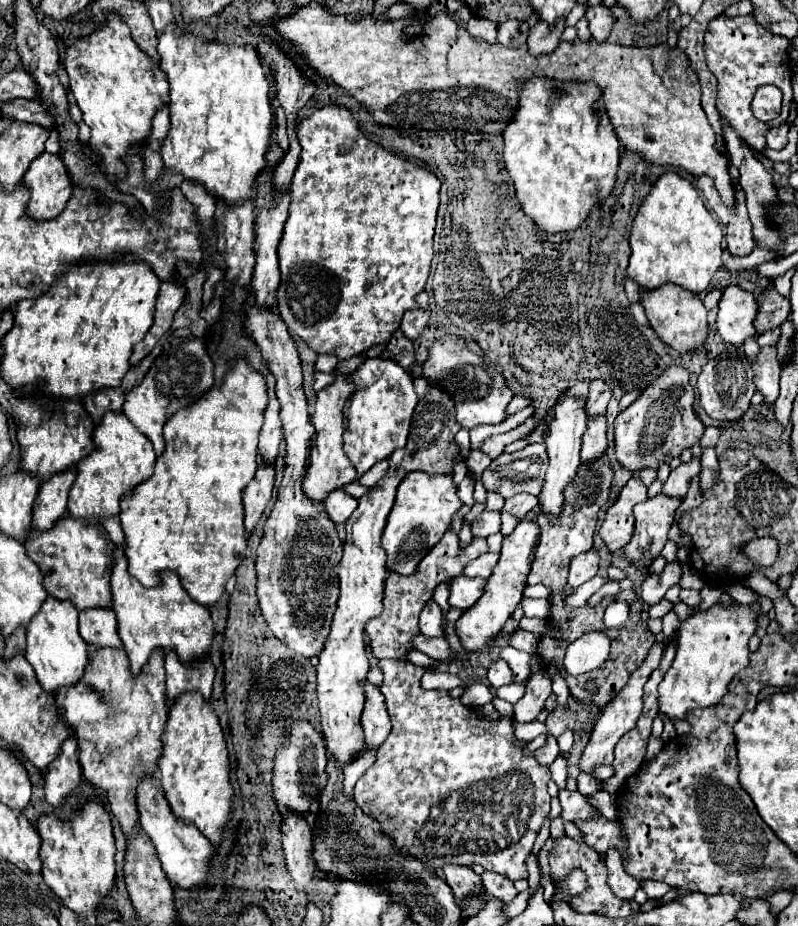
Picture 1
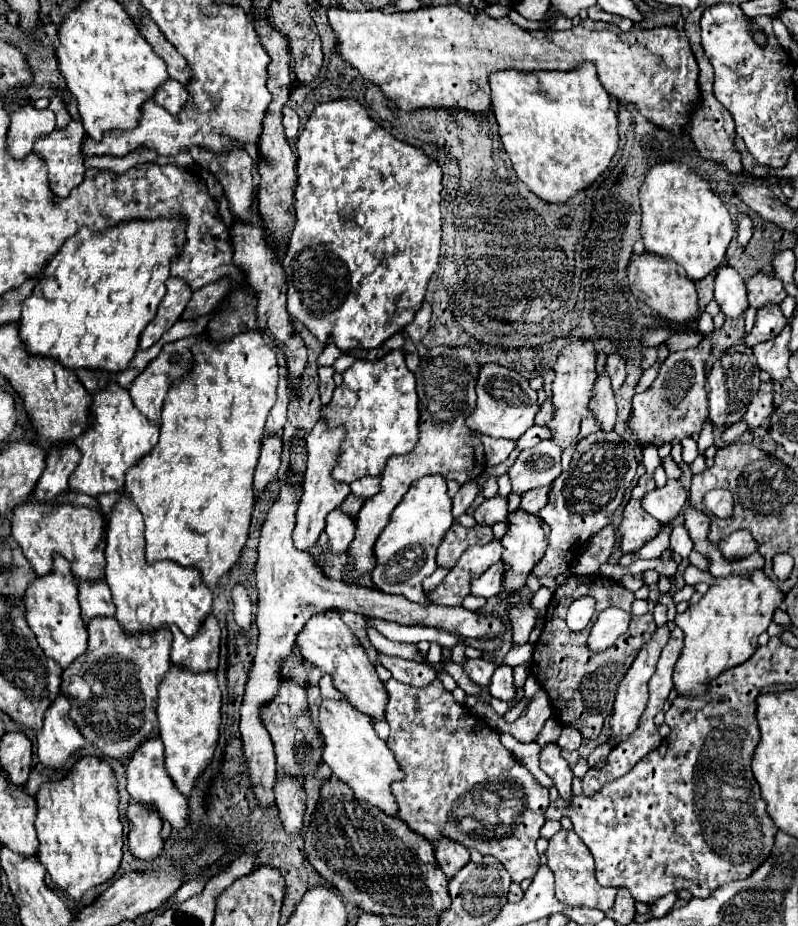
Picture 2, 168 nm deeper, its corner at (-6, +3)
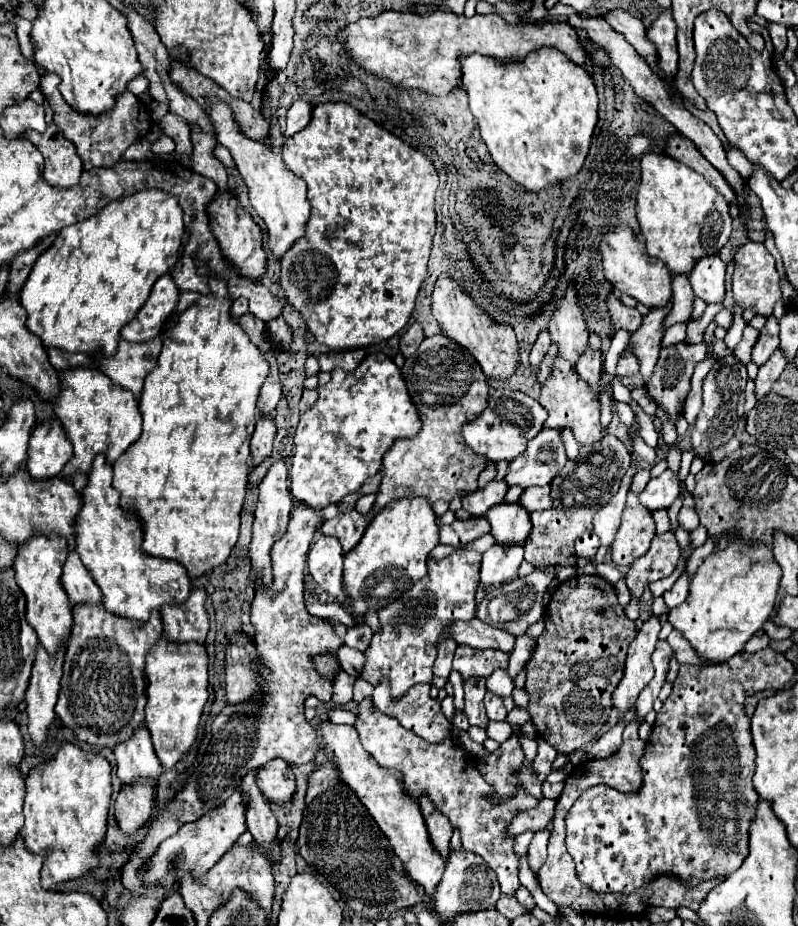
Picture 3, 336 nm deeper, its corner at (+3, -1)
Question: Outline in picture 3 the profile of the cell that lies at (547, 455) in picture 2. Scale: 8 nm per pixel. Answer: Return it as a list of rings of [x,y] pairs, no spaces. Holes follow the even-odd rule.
[[[544,427],[530,441],[526,451],[510,463],[506,483],[520,485],[524,489],[532,485],[550,485],[564,465],[566,451],[562,443],[562,429]]]

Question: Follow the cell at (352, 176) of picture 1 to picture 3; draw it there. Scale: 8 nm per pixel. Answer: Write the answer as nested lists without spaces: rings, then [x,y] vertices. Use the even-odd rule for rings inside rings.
[[[342,101],[316,105],[314,113],[312,113],[312,121],[308,123],[308,127],[304,127],[302,131],[298,131],[296,135],[292,135],[284,141],[282,157],[288,165],[288,169],[306,181],[308,201],[312,205],[312,215],[306,223],[306,235],[302,239],[298,239],[294,243],[294,247],[280,261],[282,263],[280,283],[282,283],[282,291],[286,293],[290,305],[300,311],[300,315],[304,317],[312,335],[320,343],[328,345],[330,349],[356,349],[356,347],[368,347],[372,343],[390,339],[392,335],[396,335],[400,329],[406,327],[410,313],[414,309],[418,289],[426,277],[426,265],[428,265],[428,257],[430,257],[430,249],[432,249],[432,237],[436,233],[434,195],[438,189],[438,173],[436,173],[432,161],[420,149],[414,149],[412,145],[404,143],[402,139],[398,139],[396,135],[392,135],[384,127],[376,125],[372,119],[364,117],[358,109],[354,109],[352,105],[342,103]]]

